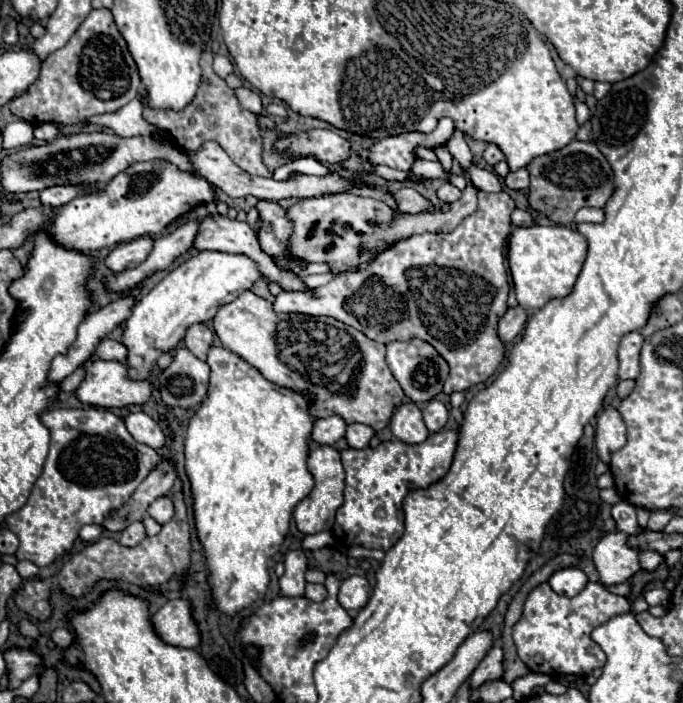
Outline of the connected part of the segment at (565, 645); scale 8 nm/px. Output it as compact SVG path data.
M588 582L586 588L574 596L556 594L550 584L540 584L528 594L524 604L524 614L520 622L514 626L514 642L520 660L532 670L550 676L558 674L576 674L588 676L594 668L602 668L606 662L606 654L602 648L592 642L590 632L604 624L608 618L630 612L630 604L626 598L610 594L604 586Z

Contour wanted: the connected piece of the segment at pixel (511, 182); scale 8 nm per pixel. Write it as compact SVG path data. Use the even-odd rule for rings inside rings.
M520 168L516 172L510 172L504 178L504 182L506 182L506 188L510 188L510 190L526 190L530 184L530 178L528 178L526 168Z

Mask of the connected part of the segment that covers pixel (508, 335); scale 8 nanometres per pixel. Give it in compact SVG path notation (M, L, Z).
M522 306L508 308L508 312L500 318L500 324L498 324L500 338L506 344L510 344L522 332L522 328L526 326L526 320L528 320L528 314L526 314L526 310Z

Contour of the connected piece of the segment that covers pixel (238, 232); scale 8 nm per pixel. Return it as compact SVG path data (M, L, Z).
M208 214L202 222L200 222L200 228L198 228L198 234L194 238L194 248L196 250L220 250L220 252L230 252L230 254L248 254L258 266L260 270L264 270L264 276L270 280L270 282L278 282L284 290L308 290L302 280L296 276L296 274L280 274L280 268L272 262L272 258L268 258L258 242L256 242L256 234L254 230L246 224L246 222L240 222L236 218L228 218L228 216L220 216L220 214Z

